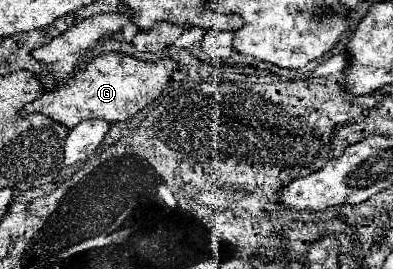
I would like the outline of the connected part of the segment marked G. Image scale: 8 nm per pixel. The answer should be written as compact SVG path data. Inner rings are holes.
M105 53L105 55L99 55L95 57L91 63L87 63L85 69L79 69L75 71L61 87L57 87L55 91L47 91L45 95L37 97L35 101L27 103L25 105L25 115L29 113L43 113L51 119L55 119L57 123L65 125L67 129L73 129L79 121L83 119L107 119L111 123L117 123L117 121L125 121L129 117L133 117L137 111L141 111L143 107L147 107L153 99L157 99L161 95L161 91L165 89L165 85L171 81L171 75L177 71L177 63L175 59L167 57L167 59L159 59L159 61L143 61L143 59L137 59L137 57L131 57L127 53Z

